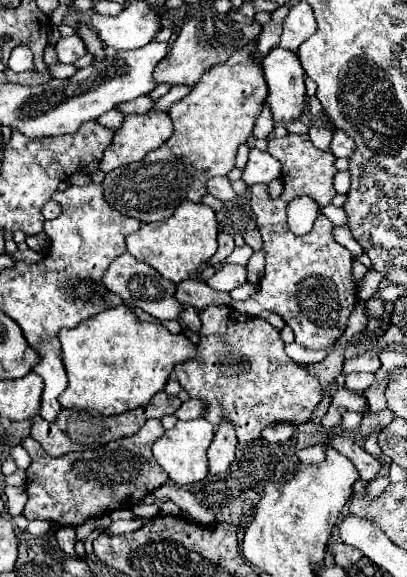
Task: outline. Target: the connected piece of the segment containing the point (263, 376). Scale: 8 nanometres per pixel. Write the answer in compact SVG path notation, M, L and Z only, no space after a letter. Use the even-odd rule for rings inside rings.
M208 306L206 310L200 312L200 320L202 320L202 330L200 330L198 352L186 364L178 364L174 368L174 376L190 398L200 398L202 402L206 402L208 408L204 418L210 420L210 424L218 426L222 420L230 420L230 424L236 430L238 442L244 444L256 440L260 436L260 430L274 422L304 424L312 418L314 408L322 400L320 384L316 376L312 376L306 368L298 366L292 358L286 356L284 342L276 328L272 328L264 318L244 316L234 308L230 318L228 306Z

